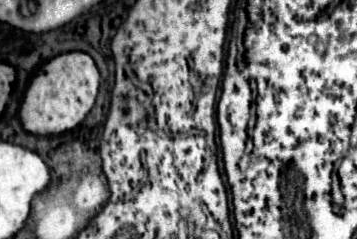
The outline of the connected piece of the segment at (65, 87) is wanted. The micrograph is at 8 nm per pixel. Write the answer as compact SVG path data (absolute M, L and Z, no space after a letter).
M72 51L50 59L30 83L20 107L20 121L28 133L58 135L74 129L84 121L96 101L100 73L90 55Z

